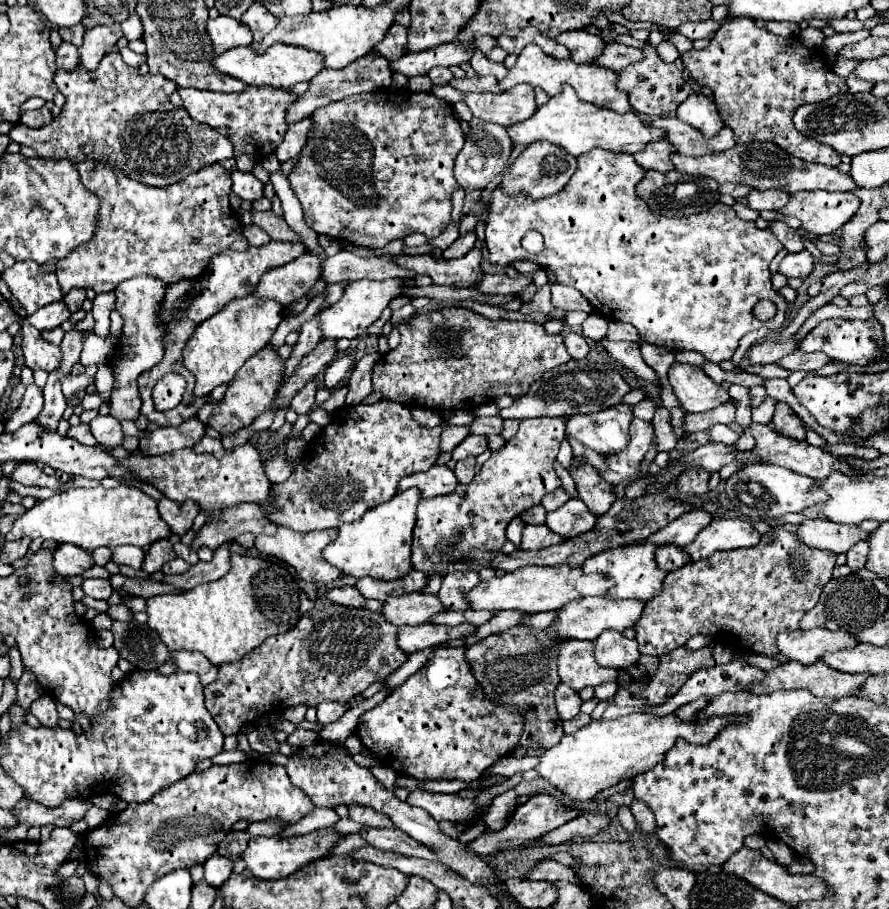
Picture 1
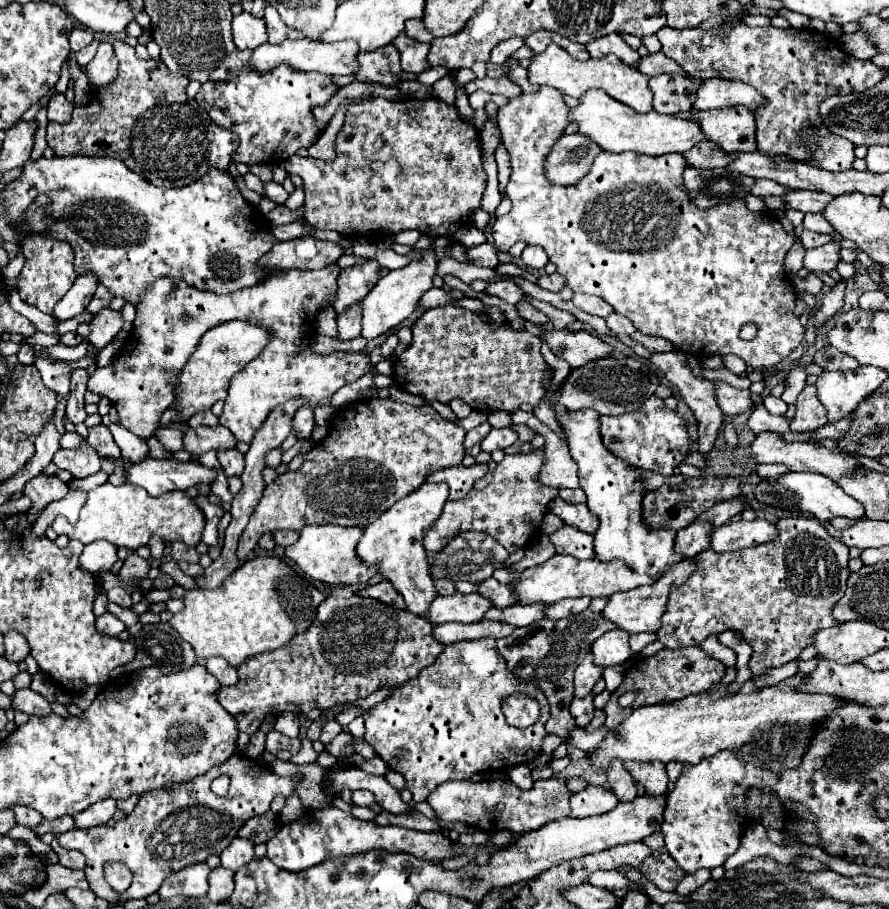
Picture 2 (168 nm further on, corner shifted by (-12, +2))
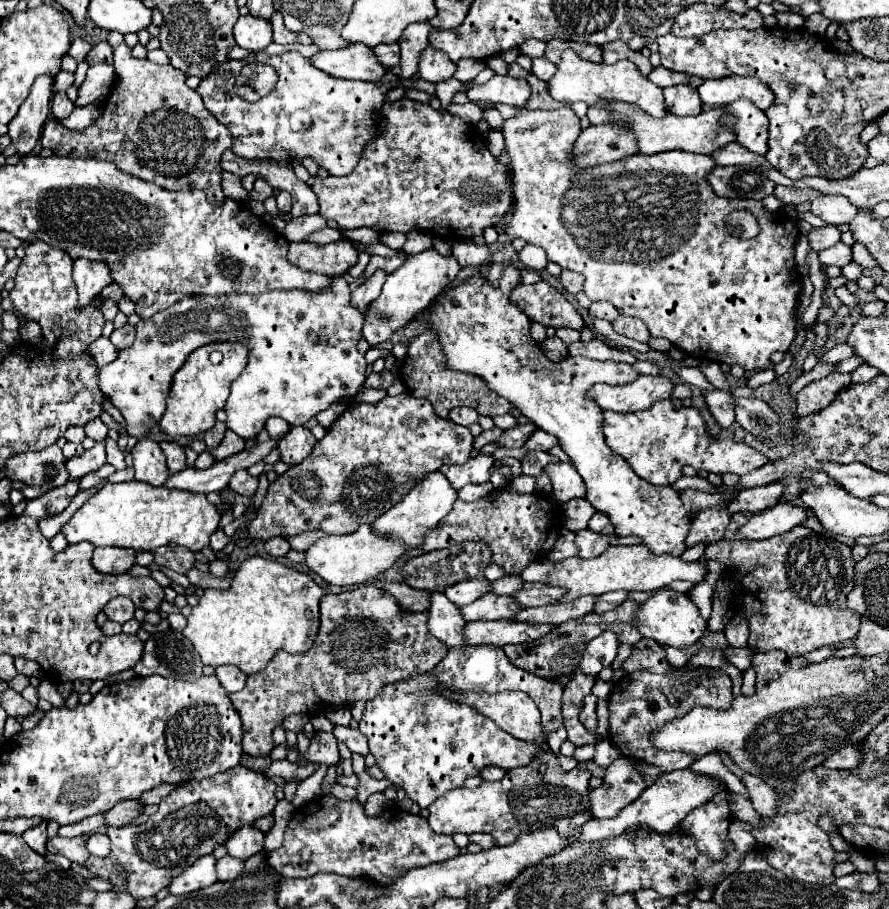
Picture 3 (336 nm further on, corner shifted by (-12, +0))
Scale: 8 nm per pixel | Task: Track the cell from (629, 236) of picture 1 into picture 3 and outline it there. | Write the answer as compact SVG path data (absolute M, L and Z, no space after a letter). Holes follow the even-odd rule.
M563 106L559 110L521 110L515 118L505 120L503 124L503 136L505 136L505 146L511 158L511 172L513 172L513 184L515 184L515 208L511 214L509 224L505 226L505 232L509 238L523 238L529 244L541 246L547 252L547 258L551 262L557 262L561 268L573 270L583 274L585 288L583 292L591 300L607 300L611 302L623 316L635 316L645 322L653 338L667 338L671 340L677 348L687 352L693 358L705 358L711 362L725 362L729 366L737 364L743 370L765 370L771 368L769 356L773 352L787 352L793 338L795 338L795 328L797 328L797 304L799 304L799 292L801 292L801 274L795 270L795 242L799 238L799 226L795 220L785 216L783 212L767 212L763 208L763 202L757 200L727 200L719 198L707 184L705 176L715 168L711 156L703 154L689 154L689 152L659 152L657 156L629 156L627 160L617 160L609 164L597 164L591 168L577 168L573 164L573 144L581 132L581 120L579 116L571 110L571 106ZM737 208L745 208L753 212L759 218L761 224L761 234L753 240L741 240L733 238L725 230L725 216Z

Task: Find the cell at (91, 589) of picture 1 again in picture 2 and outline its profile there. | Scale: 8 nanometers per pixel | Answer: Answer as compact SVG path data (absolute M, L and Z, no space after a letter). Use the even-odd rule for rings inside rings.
M111 588L107 592L107 598L109 598L109 602L115 602L115 604L119 604L123 608L129 608L131 606L131 596L123 588Z

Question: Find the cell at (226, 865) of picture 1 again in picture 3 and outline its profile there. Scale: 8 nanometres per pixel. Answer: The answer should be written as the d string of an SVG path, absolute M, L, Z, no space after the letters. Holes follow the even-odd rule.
M255 826L241 828L241 832L235 830L235 832L231 834L231 838L227 840L229 856L247 860L247 858L251 858L253 854L261 852L263 840L265 840L265 834L263 834L259 828L255 828Z

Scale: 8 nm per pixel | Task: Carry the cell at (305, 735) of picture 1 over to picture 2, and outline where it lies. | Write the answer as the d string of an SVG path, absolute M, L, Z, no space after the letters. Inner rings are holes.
M331 720L331 722L327 722L325 728L321 730L321 738L319 738L319 740L321 740L323 744L329 744L339 732L341 732L341 724L339 724L337 720Z

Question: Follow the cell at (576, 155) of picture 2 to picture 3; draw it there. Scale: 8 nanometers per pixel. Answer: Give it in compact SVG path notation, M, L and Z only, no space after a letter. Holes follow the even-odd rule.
M601 124L585 128L573 148L573 162L579 168L615 162L637 154L637 138L623 126Z

